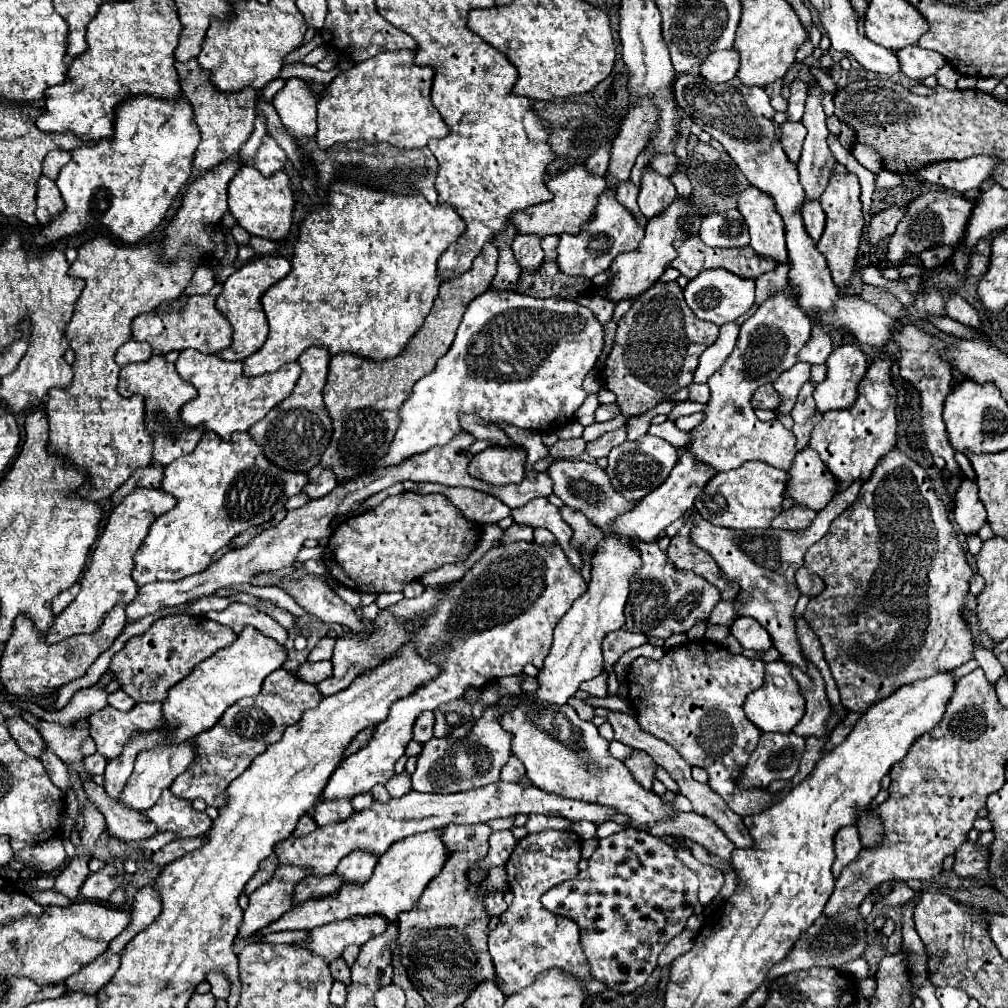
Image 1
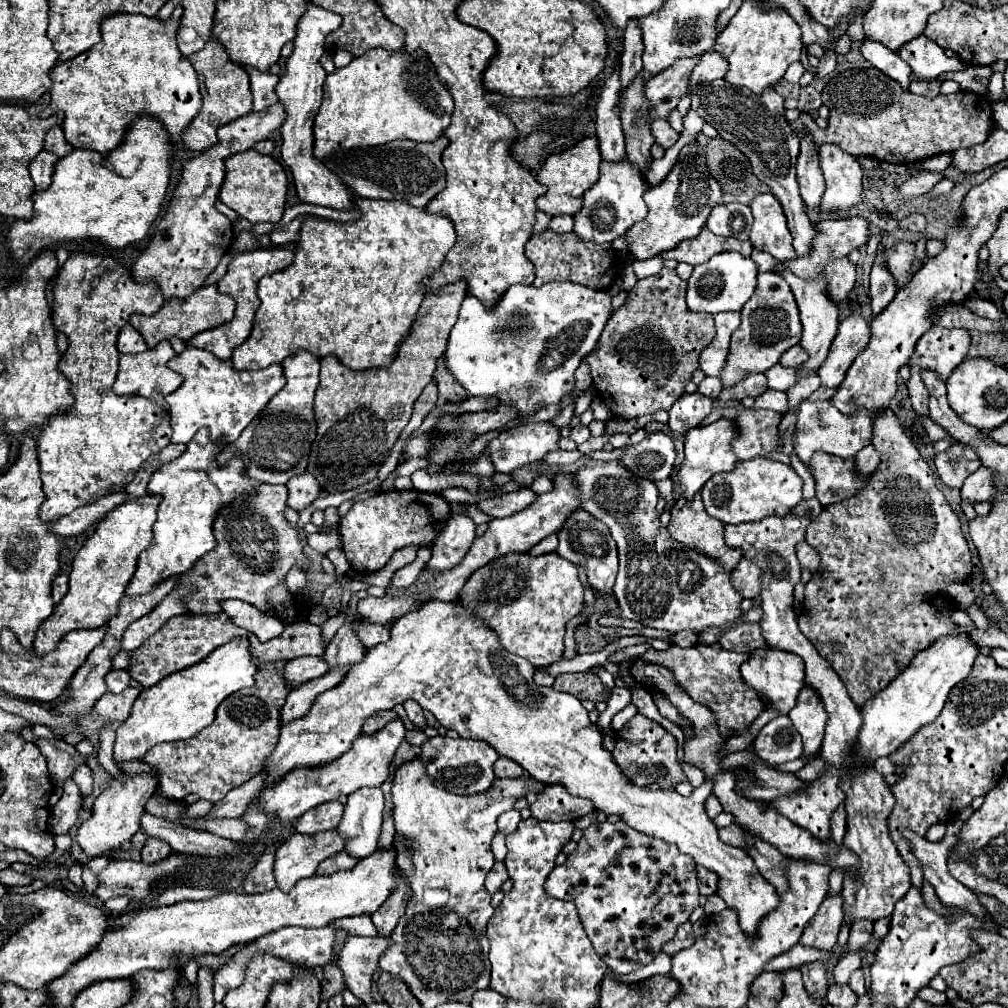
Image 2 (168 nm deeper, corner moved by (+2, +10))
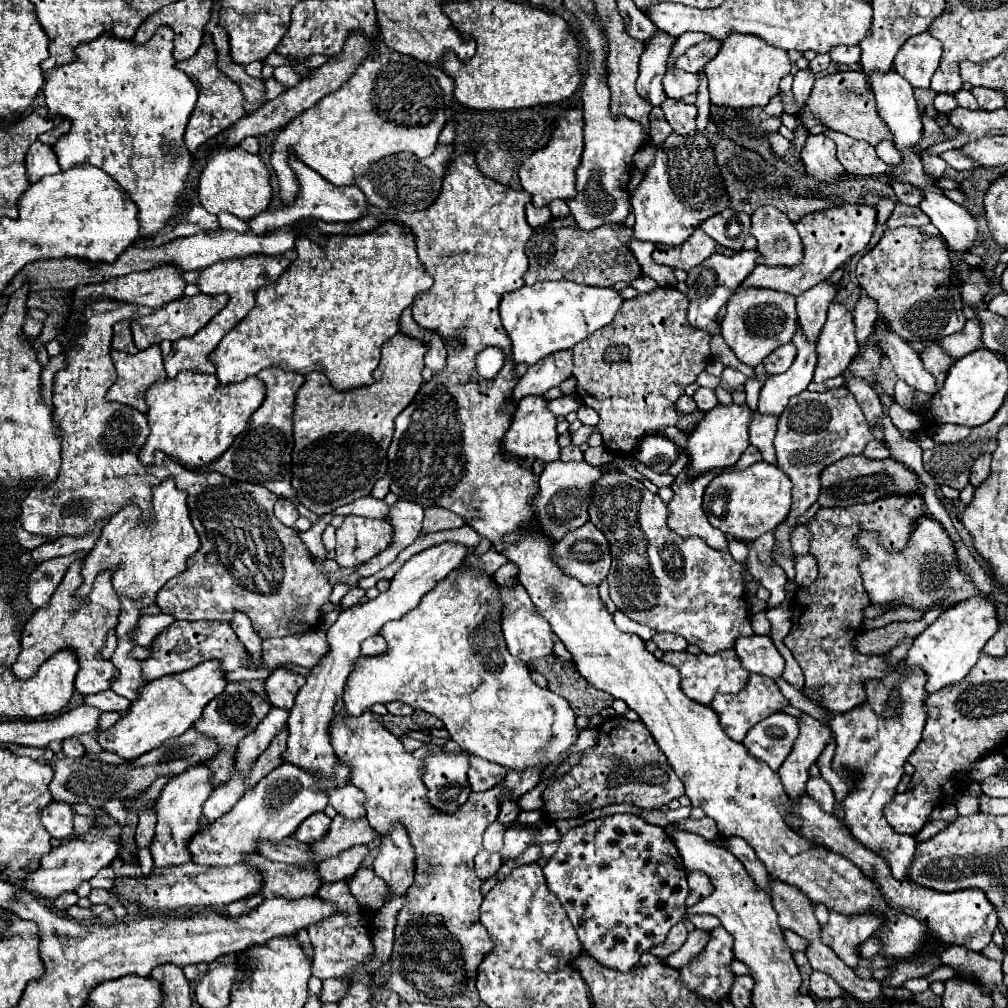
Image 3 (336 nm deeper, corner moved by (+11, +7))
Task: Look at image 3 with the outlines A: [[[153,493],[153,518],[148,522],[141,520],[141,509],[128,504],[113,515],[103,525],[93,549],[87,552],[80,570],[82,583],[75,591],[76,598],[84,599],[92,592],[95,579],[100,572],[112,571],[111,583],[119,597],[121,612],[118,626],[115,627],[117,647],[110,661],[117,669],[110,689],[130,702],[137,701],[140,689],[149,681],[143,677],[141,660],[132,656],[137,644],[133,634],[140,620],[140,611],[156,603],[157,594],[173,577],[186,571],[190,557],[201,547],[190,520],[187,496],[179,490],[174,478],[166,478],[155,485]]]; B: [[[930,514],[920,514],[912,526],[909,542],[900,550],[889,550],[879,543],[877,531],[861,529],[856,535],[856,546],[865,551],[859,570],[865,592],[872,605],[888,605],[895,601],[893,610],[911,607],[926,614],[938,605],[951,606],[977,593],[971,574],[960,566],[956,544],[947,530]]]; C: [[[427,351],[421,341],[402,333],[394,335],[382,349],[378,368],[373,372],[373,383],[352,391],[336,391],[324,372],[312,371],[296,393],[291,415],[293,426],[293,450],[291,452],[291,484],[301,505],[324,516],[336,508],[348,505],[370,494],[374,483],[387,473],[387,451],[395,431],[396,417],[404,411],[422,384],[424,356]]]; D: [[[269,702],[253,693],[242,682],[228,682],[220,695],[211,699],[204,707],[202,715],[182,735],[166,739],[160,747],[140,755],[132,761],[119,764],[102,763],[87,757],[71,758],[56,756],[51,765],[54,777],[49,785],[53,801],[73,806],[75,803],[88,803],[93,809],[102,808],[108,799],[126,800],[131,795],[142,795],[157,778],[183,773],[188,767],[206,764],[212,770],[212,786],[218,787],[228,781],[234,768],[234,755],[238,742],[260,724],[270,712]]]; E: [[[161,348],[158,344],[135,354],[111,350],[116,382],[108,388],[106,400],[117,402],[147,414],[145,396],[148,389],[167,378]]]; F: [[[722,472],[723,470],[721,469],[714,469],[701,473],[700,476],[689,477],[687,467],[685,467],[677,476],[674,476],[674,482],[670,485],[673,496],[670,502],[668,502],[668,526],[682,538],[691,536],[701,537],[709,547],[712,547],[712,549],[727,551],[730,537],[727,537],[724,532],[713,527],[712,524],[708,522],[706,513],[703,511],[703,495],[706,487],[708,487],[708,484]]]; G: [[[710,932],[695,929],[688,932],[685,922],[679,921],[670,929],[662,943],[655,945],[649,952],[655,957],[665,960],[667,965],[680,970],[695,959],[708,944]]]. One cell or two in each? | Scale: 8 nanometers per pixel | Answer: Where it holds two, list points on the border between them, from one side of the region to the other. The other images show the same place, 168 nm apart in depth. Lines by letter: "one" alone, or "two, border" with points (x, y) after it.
A: one
B: one
C: one
D: two, border (193, 725), (197, 730), (209, 734), (220, 747), (215, 756), (203, 762)
E: one
F: one
G: two, border (689, 933), (684, 944), (664, 959)

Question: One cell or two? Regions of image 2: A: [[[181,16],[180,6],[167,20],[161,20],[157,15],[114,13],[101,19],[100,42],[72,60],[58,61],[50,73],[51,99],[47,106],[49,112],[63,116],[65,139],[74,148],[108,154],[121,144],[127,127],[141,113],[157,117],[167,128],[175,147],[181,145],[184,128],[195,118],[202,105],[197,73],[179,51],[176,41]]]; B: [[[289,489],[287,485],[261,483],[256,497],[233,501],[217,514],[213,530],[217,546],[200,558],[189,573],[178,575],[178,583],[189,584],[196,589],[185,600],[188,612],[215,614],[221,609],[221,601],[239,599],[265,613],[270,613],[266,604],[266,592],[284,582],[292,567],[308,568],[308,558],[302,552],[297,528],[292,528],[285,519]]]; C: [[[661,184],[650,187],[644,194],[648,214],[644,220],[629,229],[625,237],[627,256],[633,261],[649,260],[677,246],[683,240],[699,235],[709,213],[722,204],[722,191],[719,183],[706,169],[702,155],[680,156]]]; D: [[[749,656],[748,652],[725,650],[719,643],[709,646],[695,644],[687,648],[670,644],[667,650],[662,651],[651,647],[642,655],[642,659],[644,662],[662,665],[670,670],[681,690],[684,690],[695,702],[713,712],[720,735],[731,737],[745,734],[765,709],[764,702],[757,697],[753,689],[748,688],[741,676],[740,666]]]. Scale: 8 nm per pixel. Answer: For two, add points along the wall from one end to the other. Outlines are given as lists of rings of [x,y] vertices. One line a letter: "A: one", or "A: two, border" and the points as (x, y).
A: one
B: one
C: one
D: one

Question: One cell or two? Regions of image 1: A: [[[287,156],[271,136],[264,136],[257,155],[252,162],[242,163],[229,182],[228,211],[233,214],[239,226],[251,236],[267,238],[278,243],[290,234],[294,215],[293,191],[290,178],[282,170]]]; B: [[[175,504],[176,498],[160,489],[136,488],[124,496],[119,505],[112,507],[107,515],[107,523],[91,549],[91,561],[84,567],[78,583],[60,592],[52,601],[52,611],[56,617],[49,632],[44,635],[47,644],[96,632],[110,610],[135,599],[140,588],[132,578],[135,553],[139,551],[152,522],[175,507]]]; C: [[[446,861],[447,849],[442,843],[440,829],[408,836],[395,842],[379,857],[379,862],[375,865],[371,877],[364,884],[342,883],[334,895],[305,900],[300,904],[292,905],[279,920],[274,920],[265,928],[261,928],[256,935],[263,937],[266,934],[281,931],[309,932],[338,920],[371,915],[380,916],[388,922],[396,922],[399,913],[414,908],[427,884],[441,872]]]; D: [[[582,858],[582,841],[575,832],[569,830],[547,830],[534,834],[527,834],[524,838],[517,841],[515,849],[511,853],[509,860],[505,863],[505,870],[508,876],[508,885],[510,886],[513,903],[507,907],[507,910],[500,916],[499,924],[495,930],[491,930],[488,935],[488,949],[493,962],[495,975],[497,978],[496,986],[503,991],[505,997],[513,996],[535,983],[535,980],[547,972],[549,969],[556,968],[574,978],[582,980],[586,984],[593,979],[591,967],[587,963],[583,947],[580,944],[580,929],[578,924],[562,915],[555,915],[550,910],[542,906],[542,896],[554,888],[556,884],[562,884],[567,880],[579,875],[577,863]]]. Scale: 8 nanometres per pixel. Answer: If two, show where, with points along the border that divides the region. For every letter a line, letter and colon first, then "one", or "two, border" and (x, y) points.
A: two, border (252, 161), (252, 164), (265, 176), (270, 175), (274, 171), (282, 170)
B: two, border (78, 582), (79, 589), (76, 596), (56, 615)
C: one
D: one

